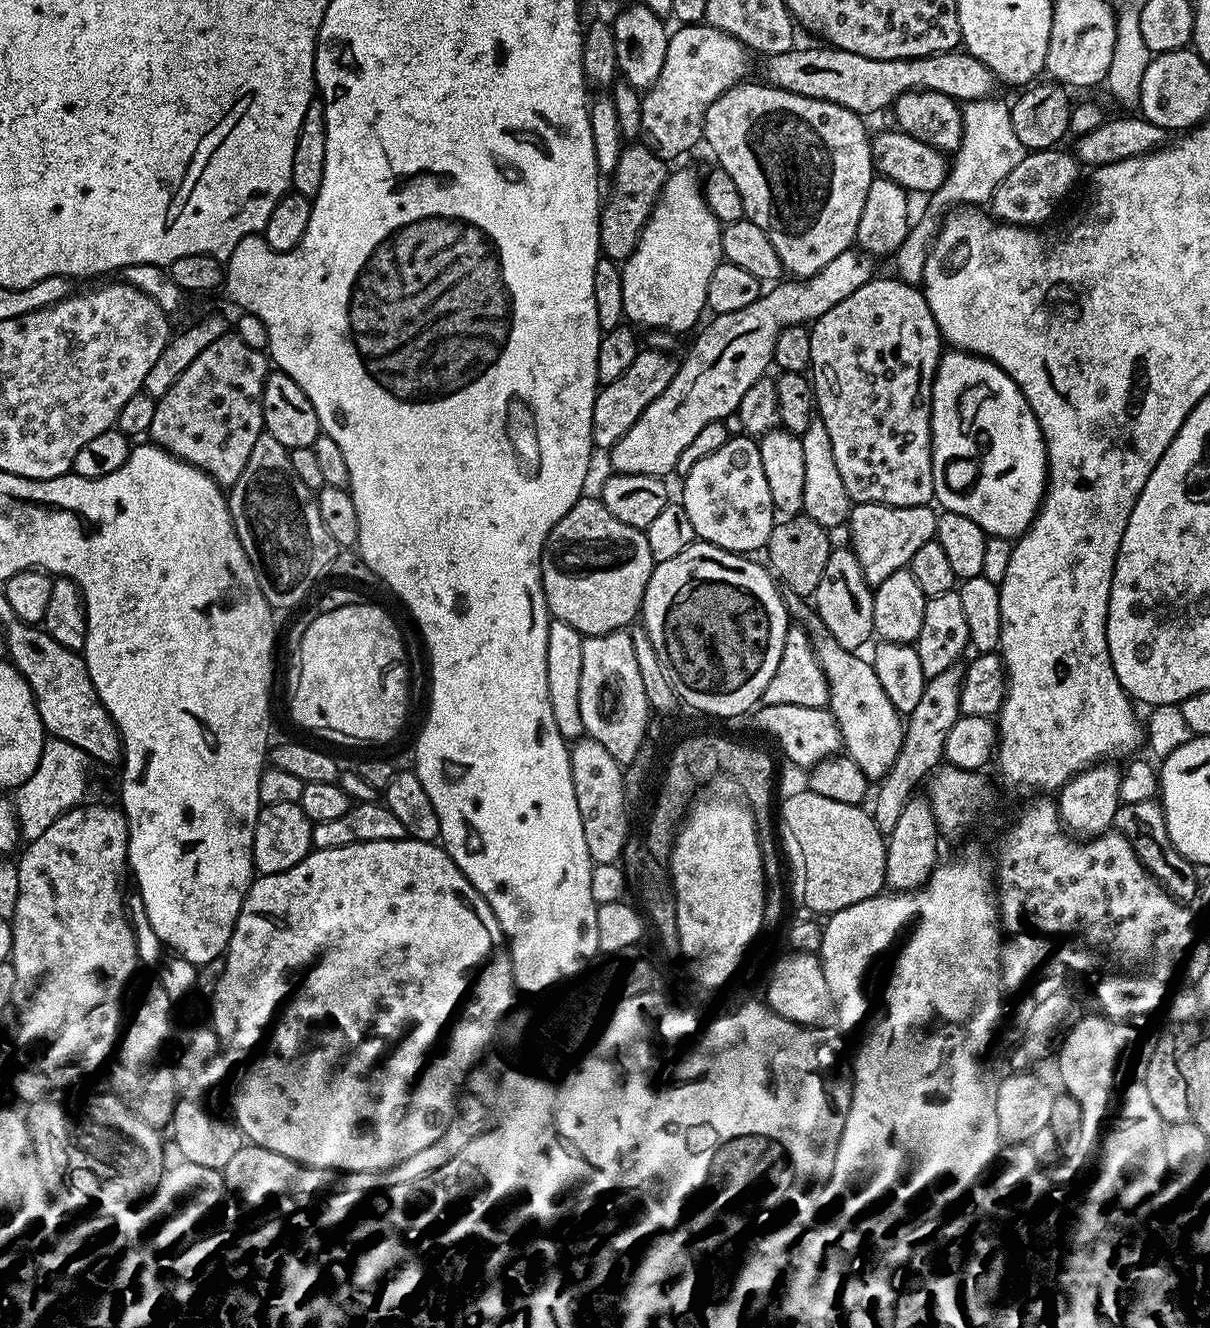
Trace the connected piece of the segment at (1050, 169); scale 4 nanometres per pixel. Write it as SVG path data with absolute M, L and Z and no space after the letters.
M1059 147L1029 151L1002 178L990 201L990 212L997 221L1021 226L1044 226L1056 212L1056 207L1067 198L1080 176L1082 165L1071 151L1060 152Z

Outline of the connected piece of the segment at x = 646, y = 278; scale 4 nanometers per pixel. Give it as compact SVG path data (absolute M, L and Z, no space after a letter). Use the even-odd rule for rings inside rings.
M673 171L662 186L636 249L622 264L625 317L633 325L641 324L644 330L664 328L667 332L684 334L687 328L695 329L708 307L706 290L710 274L722 263L721 231L720 221L704 201L701 177L692 172Z

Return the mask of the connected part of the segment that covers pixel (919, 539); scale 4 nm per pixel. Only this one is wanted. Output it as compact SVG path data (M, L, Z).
M856 504L847 521L846 528L852 531L850 547L858 558L862 574L877 583L886 582L890 574L908 567L910 558L925 542L936 538L935 507L922 506L886 506L885 504Z

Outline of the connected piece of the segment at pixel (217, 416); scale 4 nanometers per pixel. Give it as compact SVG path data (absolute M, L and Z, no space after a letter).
M235 334L218 338L218 342L206 346L206 350L182 370L182 378L156 400L154 422L150 422L148 431L151 443L201 468L221 486L238 482L238 474L246 470L246 458L250 458L254 442L258 442L264 431L262 390L269 371L269 357L261 349L246 346Z

